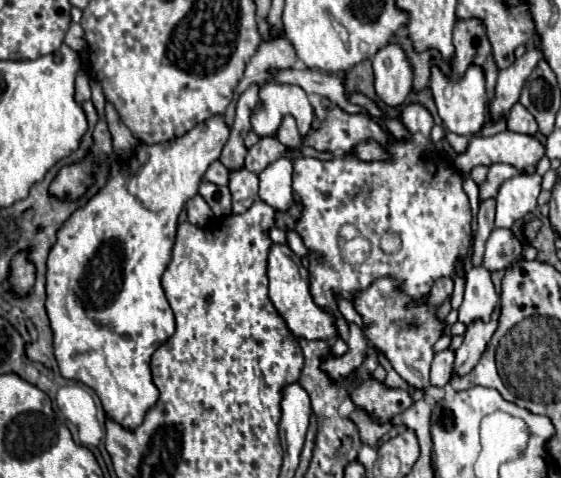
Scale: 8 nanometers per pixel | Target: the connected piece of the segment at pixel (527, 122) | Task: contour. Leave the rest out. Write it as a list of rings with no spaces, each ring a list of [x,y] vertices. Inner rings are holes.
[[[514,104],[508,114],[508,130],[520,132],[520,134],[536,134],[538,124],[522,104]]]

